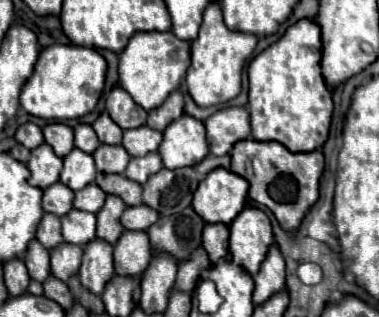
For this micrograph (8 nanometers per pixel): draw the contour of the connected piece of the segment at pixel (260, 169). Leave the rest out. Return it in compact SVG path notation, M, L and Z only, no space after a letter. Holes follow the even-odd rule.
M243 139L235 143L231 151L231 171L245 177L249 181L249 197L273 211L277 221L283 229L295 231L307 213L307 209L319 199L319 177L323 173L323 153L309 151L309 153L291 153L285 145L277 141L257 141L257 139ZM279 179L291 179L295 191L285 193L283 197L275 195L273 183Z

